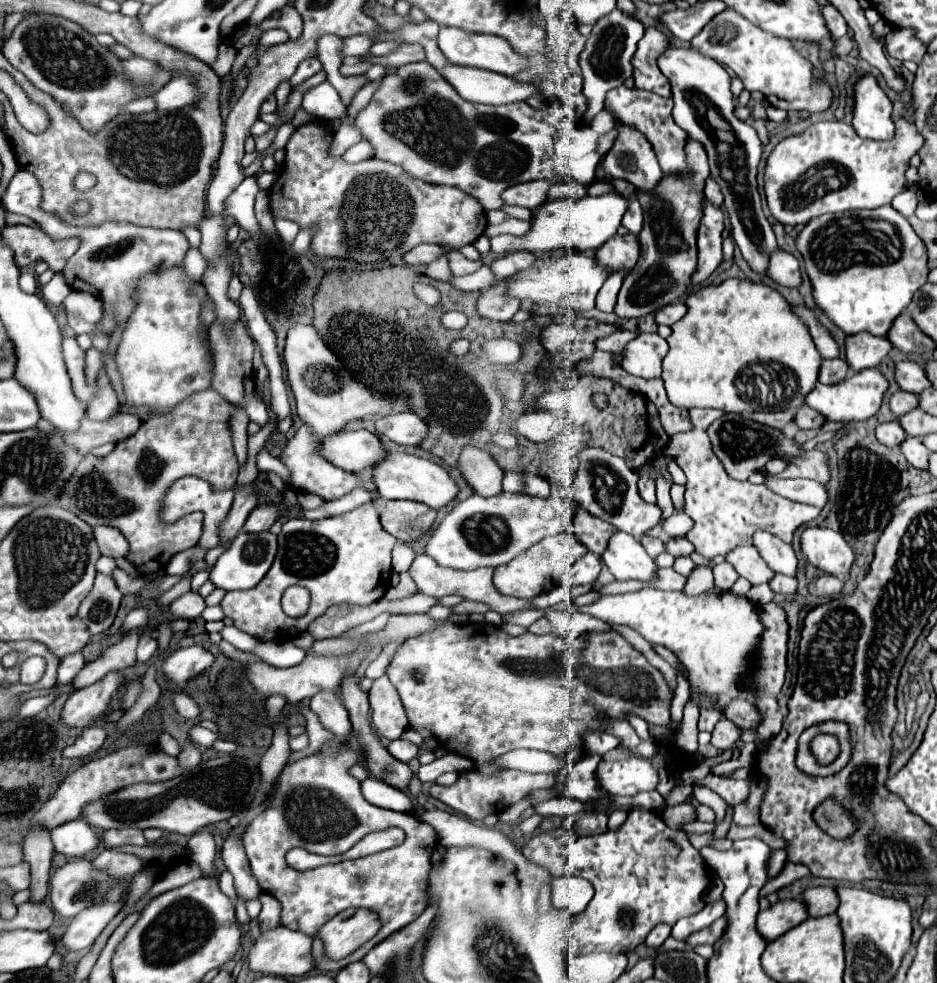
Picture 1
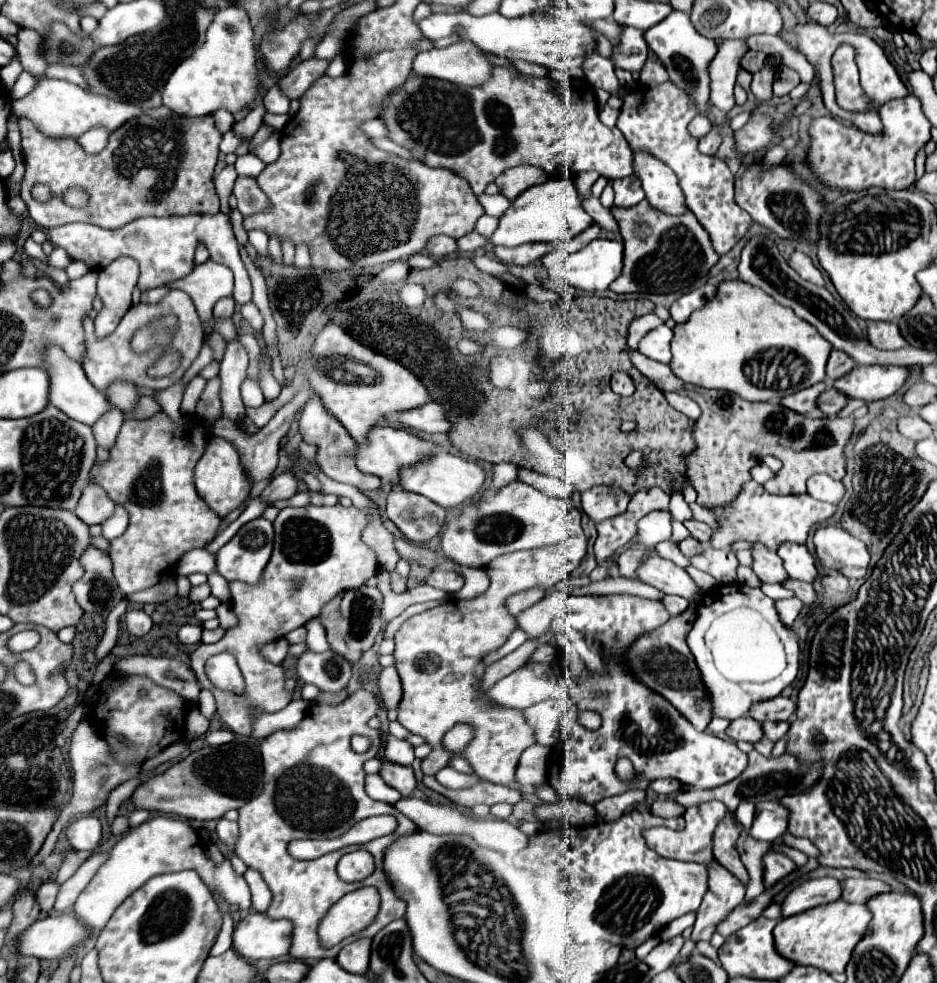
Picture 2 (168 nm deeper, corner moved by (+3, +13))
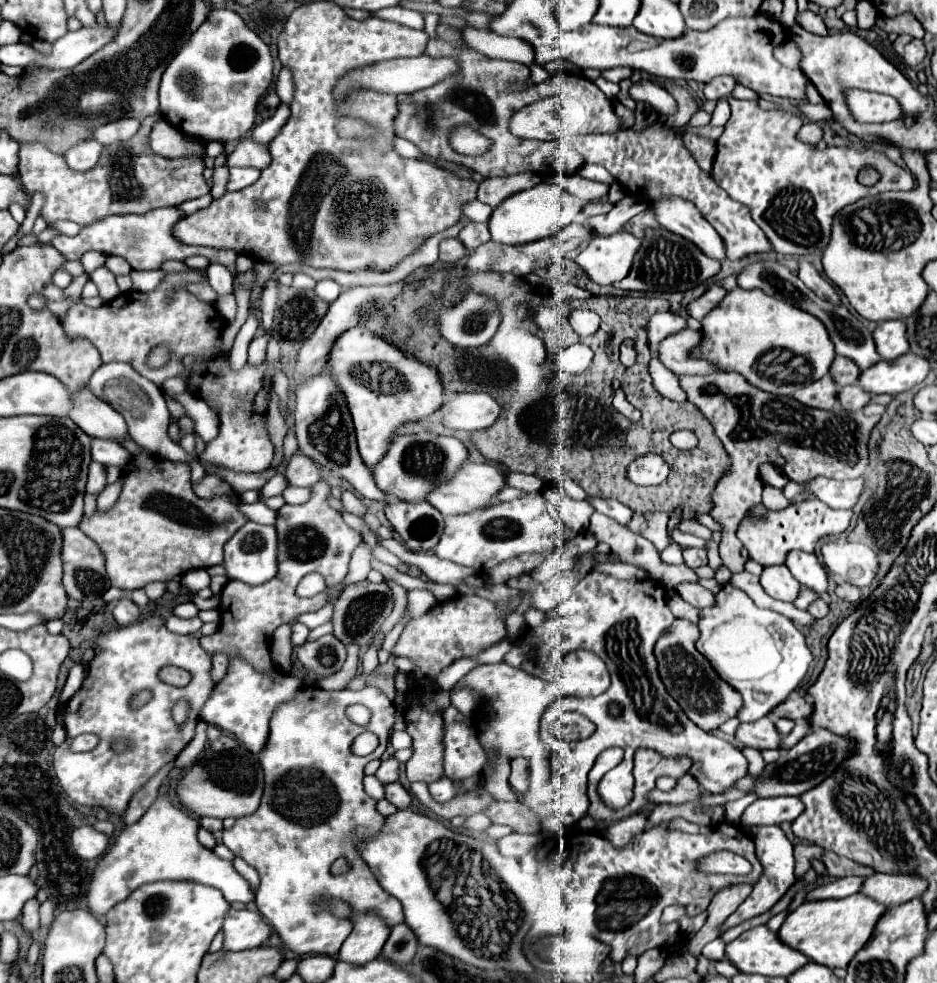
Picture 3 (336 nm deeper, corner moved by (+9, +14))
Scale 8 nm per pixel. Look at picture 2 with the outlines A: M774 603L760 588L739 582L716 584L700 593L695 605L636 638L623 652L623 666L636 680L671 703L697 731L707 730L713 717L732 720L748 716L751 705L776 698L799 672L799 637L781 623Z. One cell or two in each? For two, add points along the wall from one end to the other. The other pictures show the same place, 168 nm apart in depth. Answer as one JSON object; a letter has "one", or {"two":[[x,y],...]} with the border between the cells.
{"A":{"two":[[694,605],[694,618],[685,634],[685,640],[713,716]]}}

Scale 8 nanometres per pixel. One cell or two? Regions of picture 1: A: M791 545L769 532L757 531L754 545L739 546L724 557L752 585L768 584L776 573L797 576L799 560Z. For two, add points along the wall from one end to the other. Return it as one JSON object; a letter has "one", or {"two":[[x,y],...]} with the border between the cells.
{"A":{"two":[[754,545],[762,559],[776,572]]}}

